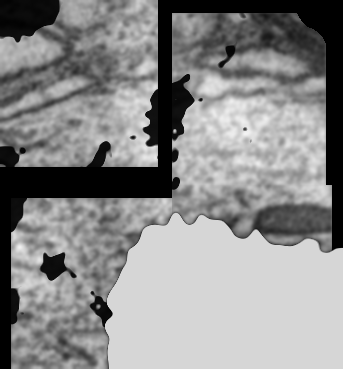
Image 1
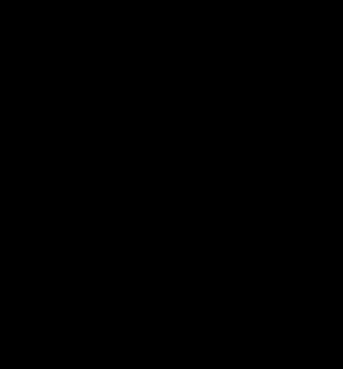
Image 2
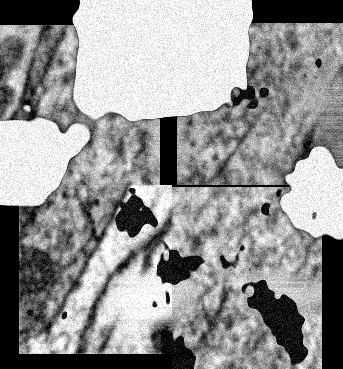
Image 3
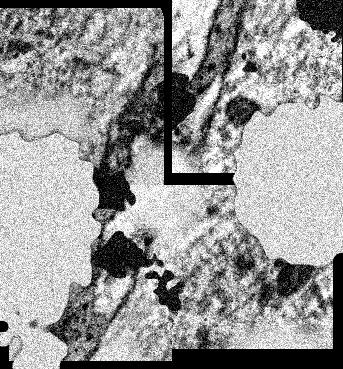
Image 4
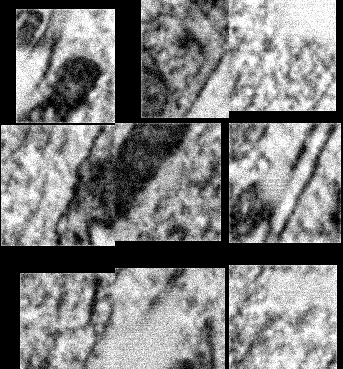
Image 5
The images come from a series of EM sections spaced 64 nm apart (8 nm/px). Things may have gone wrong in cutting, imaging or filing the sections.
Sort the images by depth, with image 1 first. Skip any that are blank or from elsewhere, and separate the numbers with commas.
1, 4, 3, 5

